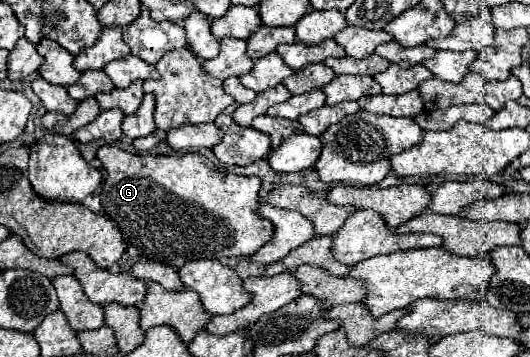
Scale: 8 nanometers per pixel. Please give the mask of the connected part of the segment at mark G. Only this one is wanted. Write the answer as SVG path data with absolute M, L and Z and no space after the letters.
M103 145L97 151L97 159L103 163L107 175L99 195L103 213L117 221L125 241L137 247L147 259L183 267L189 259L249 257L273 237L273 223L257 213L257 191L261 189L259 177L243 177L235 173L225 175L209 167L199 153L133 155L115 145Z

